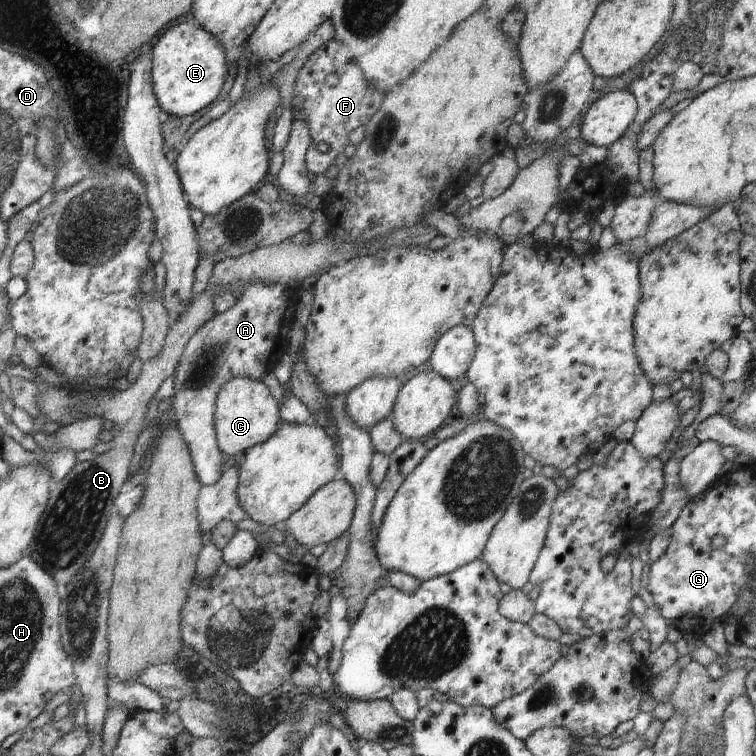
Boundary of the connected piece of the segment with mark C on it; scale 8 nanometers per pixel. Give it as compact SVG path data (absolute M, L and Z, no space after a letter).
M246 376L230 378L218 392L214 406L214 430L221 452L239 460L252 446L266 442L282 422L279 416L280 402L272 396L262 381Z

